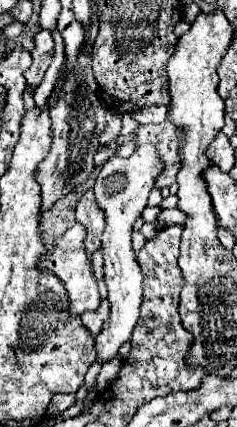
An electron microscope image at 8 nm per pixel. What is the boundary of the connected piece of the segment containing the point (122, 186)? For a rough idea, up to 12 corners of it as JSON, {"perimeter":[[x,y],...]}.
{"perimeter":[[155,145],[111,157],[93,187],[105,213],[111,315],[95,341],[103,363],[131,339],[143,273],[131,229],[163,163]]}

